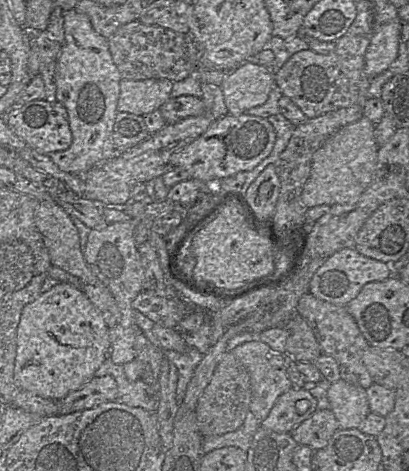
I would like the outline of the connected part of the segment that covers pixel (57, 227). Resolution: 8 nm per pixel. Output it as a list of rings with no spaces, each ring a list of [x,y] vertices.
[[[53,199],[39,201],[35,210],[34,221],[48,249],[52,266],[77,277],[83,284],[98,285],[101,282],[86,262],[80,243],[78,230],[71,216]]]

